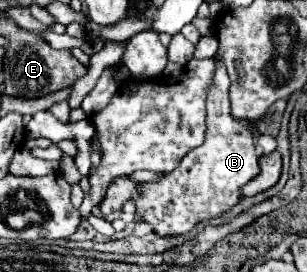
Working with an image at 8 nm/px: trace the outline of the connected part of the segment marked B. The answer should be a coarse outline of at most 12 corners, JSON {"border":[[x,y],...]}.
{"border":[[225,65],[207,93],[203,145],[137,213],[181,235],[233,207],[259,173],[255,137],[229,111]]}

